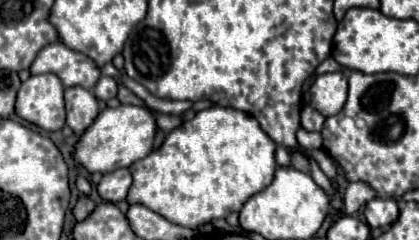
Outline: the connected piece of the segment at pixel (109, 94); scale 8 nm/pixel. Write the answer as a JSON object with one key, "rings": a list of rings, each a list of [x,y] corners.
{"rings":[[[102,76],[94,88],[94,94],[100,98],[100,100],[110,100],[114,98],[118,92],[118,82],[110,76]]]}

